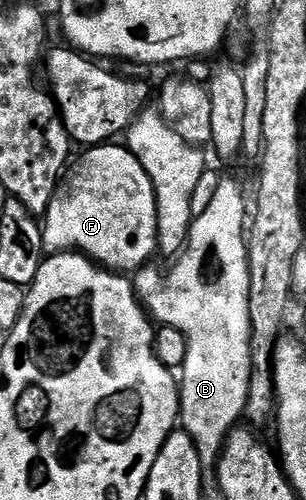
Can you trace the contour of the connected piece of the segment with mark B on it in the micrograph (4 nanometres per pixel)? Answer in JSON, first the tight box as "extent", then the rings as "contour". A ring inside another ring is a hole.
{"extent":[135,179,253,469],"contour":[[[225,179],[213,191],[205,212],[189,224],[189,241],[185,250],[172,264],[166,275],[160,275],[153,265],[146,266],[136,276],[135,290],[146,312],[158,324],[179,329],[187,341],[185,366],[179,375],[181,413],[179,423],[190,435],[205,469],[216,468],[225,441],[242,422],[247,397],[251,389],[253,350],[251,349],[251,313],[249,312],[249,248],[247,246],[247,215],[245,219],[245,191],[233,179]]]}

